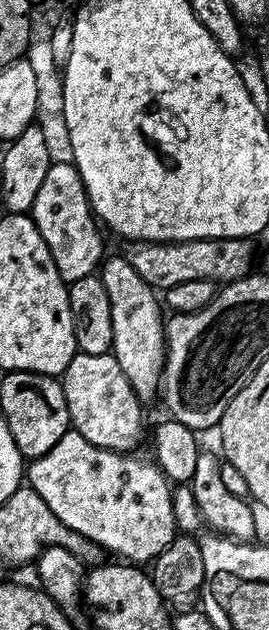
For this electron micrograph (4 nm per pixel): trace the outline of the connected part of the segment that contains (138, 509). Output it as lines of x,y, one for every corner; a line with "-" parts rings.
70,430
46,450
37,460
31,461
26,468
26,484
41,496
50,506
50,510
70,530
82,534
94,542
105,553
117,552
117,557
137,566
147,565
162,554
178,535
174,506
172,505
172,488
170,481
164,477
159,465
151,459
143,460
140,454
111,452
94,446
82,438
75,430

